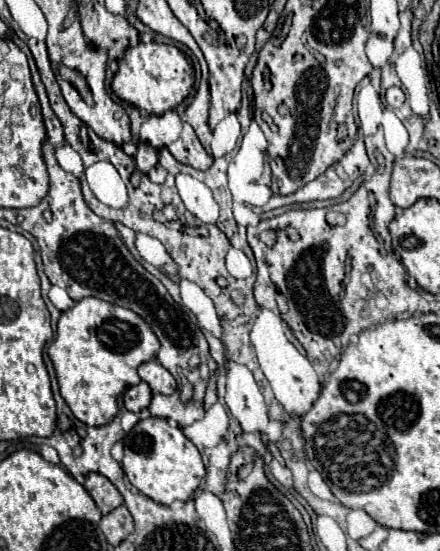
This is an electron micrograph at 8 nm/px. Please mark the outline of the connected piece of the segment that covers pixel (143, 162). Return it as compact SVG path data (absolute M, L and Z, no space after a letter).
M138 143L138 153L134 155L134 161L140 171L148 173L158 163L158 151L148 143Z

